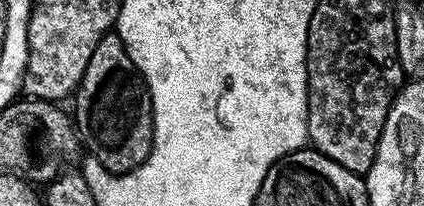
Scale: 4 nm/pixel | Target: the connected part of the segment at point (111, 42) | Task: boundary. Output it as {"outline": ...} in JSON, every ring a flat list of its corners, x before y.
{"outline":[[109,32,97,40,74,102,73,121,86,153,111,174,128,174,147,159,155,131,151,94,118,33]]}

